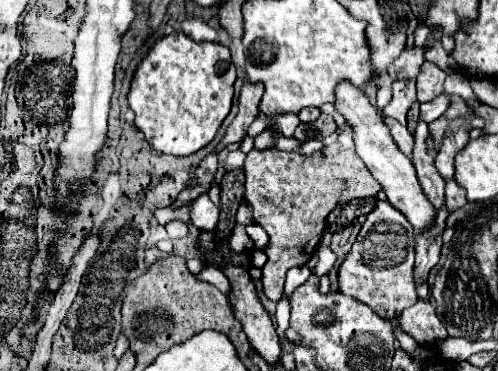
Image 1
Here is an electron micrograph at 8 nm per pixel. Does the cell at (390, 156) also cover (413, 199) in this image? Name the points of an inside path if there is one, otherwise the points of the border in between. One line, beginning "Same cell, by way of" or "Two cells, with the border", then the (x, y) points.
Same cell, by way of (408, 177)

